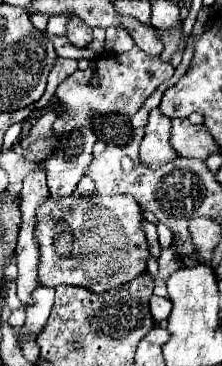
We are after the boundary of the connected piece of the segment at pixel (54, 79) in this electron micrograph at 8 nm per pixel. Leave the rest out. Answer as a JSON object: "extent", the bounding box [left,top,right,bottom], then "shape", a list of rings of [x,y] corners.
{"extent":[37,58,77,108],"shape":[[[55,58],[55,64],[53,64],[53,70],[49,74],[49,82],[47,82],[47,90],[43,94],[43,98],[39,98],[37,102],[37,108],[43,108],[53,92],[55,92],[55,86],[59,86],[65,78],[71,76],[71,70],[77,70],[77,60],[67,60],[67,58]]]}

